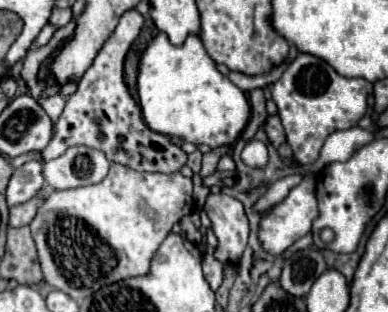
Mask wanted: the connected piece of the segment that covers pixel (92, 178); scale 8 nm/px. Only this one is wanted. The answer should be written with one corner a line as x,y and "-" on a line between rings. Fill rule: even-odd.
68,148
64,156
44,162
44,178
54,190
98,184
108,174
108,160
94,148

